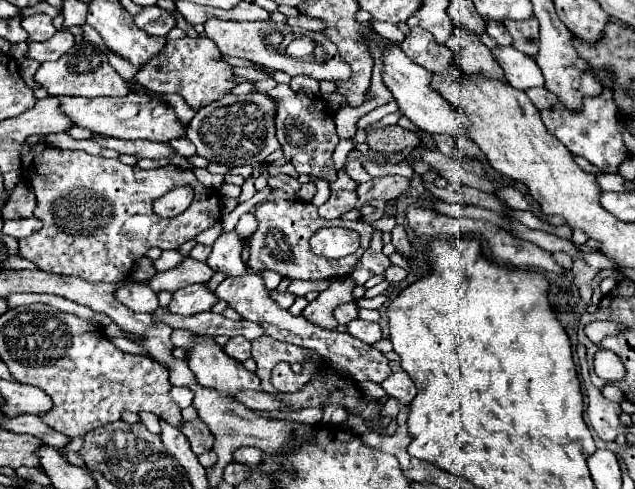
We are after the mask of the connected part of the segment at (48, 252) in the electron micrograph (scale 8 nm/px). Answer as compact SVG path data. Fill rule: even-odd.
M47 142L35 144L35 146L25 144L21 150L21 166L23 166L21 170L23 178L33 184L33 190L37 196L35 216L43 222L43 228L37 234L19 240L19 254L35 262L35 266L45 272L71 274L71 276L79 276L89 282L121 282L129 278L133 264L139 258L143 258L151 246L159 246L161 250L179 248L187 240L193 240L199 232L217 224L221 218L219 194L199 184L189 168L167 164L155 170L141 170L139 166L121 164L117 158L101 158L101 156L93 156L81 150L61 150L61 148L49 146ZM183 184L189 184L195 190L195 198L183 214L172 219L165 219L149 210L150 204L159 196ZM55 232L69 236L65 244L61 246L63 250L55 250Z

